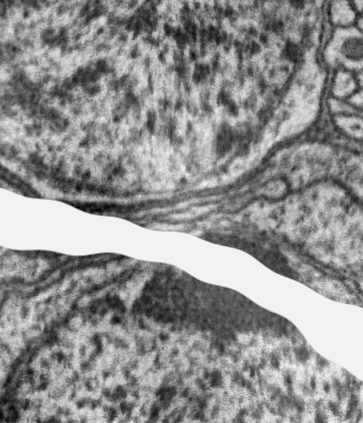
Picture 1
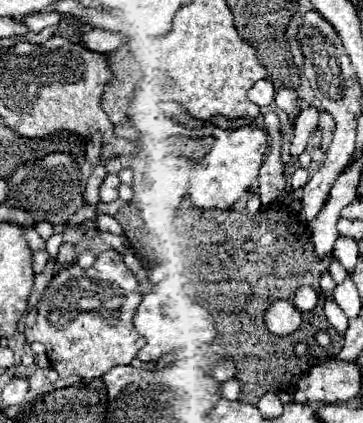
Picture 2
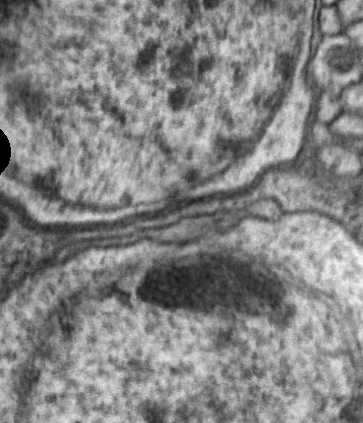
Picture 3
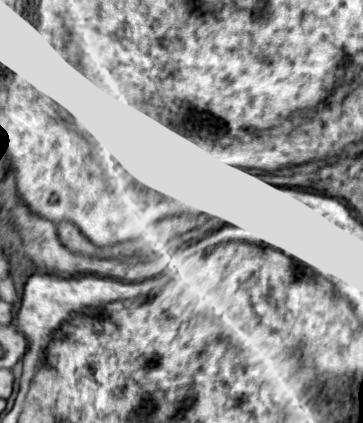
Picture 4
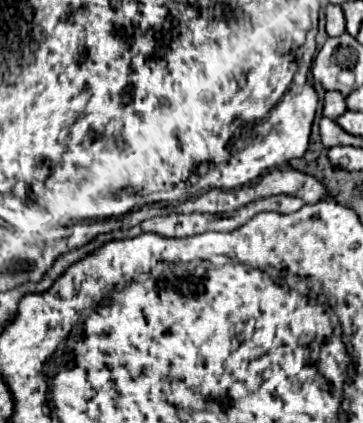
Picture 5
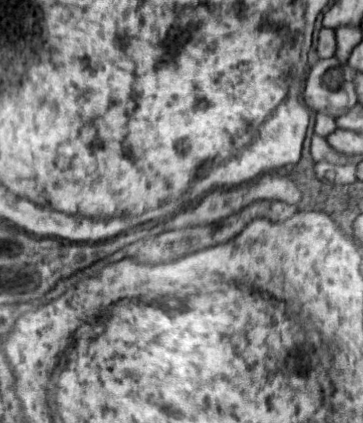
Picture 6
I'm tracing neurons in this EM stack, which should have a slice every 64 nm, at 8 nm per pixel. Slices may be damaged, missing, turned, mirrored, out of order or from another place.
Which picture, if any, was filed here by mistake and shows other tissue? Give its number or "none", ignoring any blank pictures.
2

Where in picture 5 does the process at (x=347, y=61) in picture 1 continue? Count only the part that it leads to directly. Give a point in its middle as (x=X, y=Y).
(x=340, y=65)

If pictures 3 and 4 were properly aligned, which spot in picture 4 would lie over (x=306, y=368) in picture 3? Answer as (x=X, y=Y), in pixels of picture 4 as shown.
(x=96, y=23)

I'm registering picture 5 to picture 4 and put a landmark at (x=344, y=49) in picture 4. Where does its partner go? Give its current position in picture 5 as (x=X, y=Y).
(x=72, y=369)

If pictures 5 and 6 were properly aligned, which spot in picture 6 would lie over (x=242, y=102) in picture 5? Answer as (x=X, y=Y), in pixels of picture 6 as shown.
(x=246, y=102)

